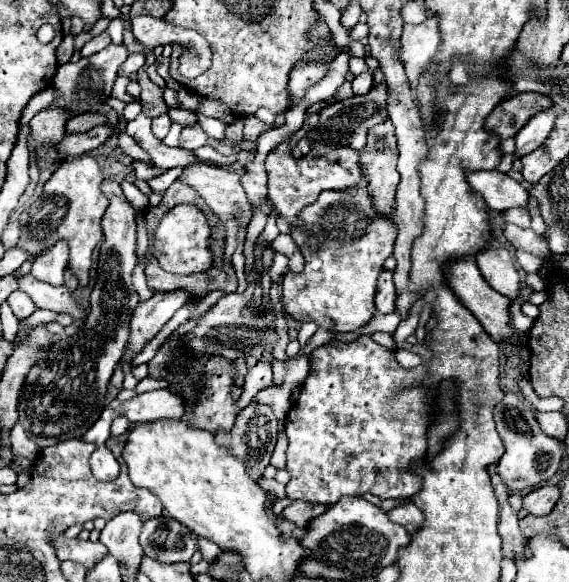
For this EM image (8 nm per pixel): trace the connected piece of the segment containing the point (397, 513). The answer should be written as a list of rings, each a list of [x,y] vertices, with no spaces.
[[[403,504],[403,506],[397,506],[397,508],[389,510],[387,516],[389,516],[393,522],[405,526],[405,530],[409,530],[411,534],[417,532],[417,530],[421,530],[421,528],[423,528],[423,522],[425,522],[423,512],[421,512],[415,504]]]

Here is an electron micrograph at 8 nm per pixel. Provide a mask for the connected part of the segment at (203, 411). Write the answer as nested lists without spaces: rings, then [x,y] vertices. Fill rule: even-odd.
[[[211,356],[205,366],[205,394],[193,410],[191,426],[197,426],[207,432],[227,430],[233,426],[239,408],[231,390],[235,386],[235,362],[223,356]]]

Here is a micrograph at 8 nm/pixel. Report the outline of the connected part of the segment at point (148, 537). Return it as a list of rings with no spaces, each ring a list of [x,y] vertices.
[[[171,516],[149,518],[143,524],[139,542],[149,558],[159,562],[189,562],[197,550],[197,536]]]

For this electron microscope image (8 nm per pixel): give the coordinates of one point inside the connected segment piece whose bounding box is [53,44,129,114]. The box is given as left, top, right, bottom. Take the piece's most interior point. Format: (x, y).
(85, 85)

